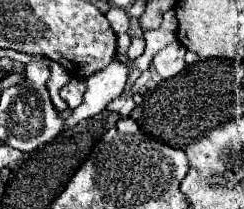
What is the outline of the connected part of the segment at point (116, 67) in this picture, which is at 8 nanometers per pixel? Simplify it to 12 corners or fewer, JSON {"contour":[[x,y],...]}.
{"contour":[[110,63],[86,79],[66,129],[98,115],[128,83],[130,67]]}

